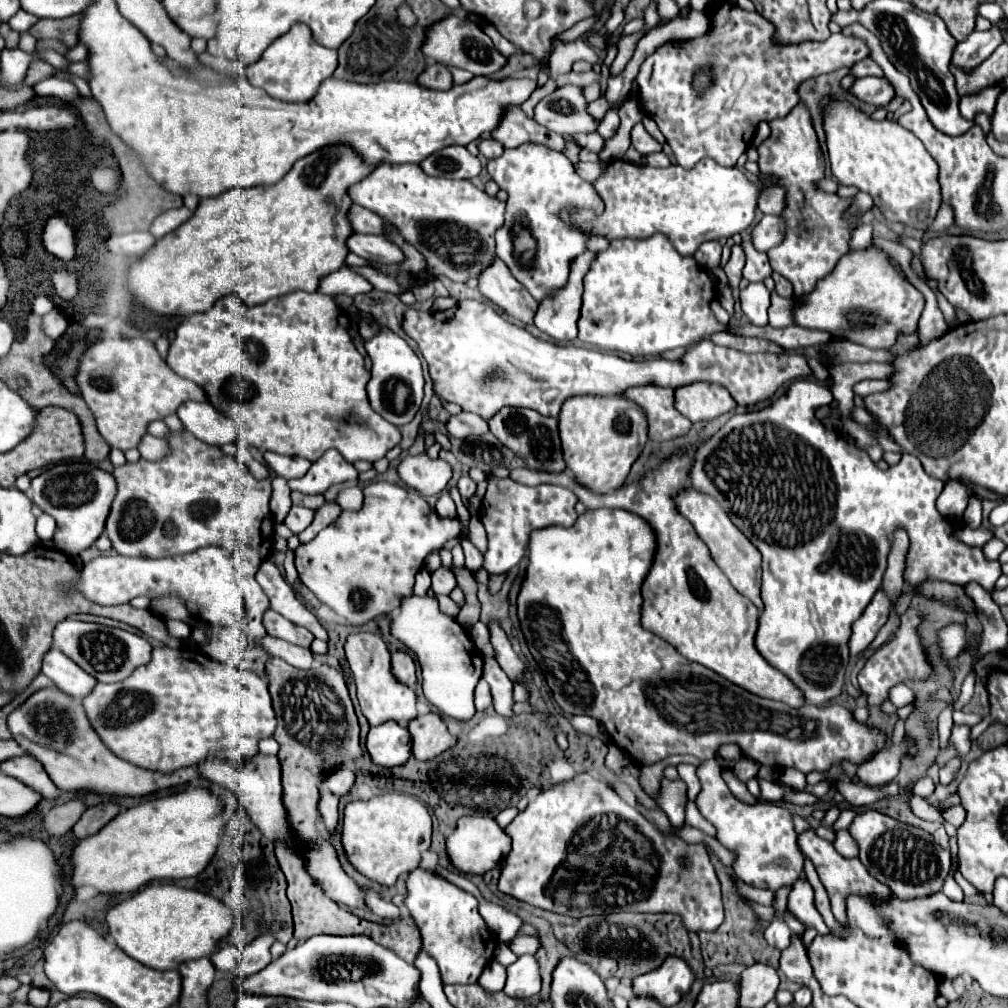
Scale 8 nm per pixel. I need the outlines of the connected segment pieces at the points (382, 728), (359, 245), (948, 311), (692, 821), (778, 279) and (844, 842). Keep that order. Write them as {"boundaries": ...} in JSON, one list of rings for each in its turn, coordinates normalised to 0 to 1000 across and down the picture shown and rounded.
{"boundaries":[[[[391,715],[367,721],[363,745],[369,757],[377,761],[395,761],[407,751],[407,727]]],[[[349,231],[343,239],[345,247],[365,259],[375,259],[375,261],[397,261],[399,249],[389,243],[381,233],[361,233],[361,231]]],[[[928,290],[928,293],[930,294],[932,306],[938,314],[938,321],[940,324],[943,324],[944,319],[948,315],[947,307],[934,291]]],[[[682,796],[680,800],[680,816],[694,822],[705,830],[710,830],[709,820],[702,815],[692,805],[689,796]]],[[[767,270],[766,276],[769,280],[769,288],[774,294],[778,296],[784,296],[787,294],[786,282],[781,277],[770,270]]],[[[839,822],[829,824],[827,840],[835,850],[851,850],[851,836],[847,834],[847,830]]]]}

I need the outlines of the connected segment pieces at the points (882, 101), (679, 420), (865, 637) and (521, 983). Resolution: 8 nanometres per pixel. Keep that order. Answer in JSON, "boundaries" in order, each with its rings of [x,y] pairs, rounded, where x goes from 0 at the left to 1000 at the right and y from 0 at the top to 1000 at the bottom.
{"boundaries":[[[[871,76],[849,78],[841,90],[851,100],[867,104],[867,106],[879,106],[883,102],[883,98],[889,94],[887,86],[881,82],[881,78],[871,78]]],[[[633,382],[621,386],[613,394],[629,398],[641,408],[643,436],[647,438],[661,438],[661,436],[675,434],[687,424],[687,420],[669,406],[667,386],[653,384],[653,382]]],[[[871,586],[863,600],[857,604],[851,616],[845,618],[845,630],[843,630],[843,652],[851,652],[857,648],[867,632],[871,630],[873,622],[879,618],[883,608],[883,596],[877,590],[877,586]]],[[[528,947],[514,949],[512,955],[504,959],[504,971],[500,985],[510,991],[526,991],[536,985],[536,965],[534,955]]]]}

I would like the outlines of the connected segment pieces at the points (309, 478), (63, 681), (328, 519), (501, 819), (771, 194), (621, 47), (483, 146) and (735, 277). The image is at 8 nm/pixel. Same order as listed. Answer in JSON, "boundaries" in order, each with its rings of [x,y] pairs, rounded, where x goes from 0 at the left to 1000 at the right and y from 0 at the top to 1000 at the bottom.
{"boundaries":[[[[333,445],[323,447],[315,457],[310,459],[306,469],[296,475],[288,475],[286,483],[300,489],[319,489],[331,479],[355,475],[355,467],[345,459]]],[[[50,644],[44,650],[42,668],[48,674],[52,674],[54,680],[71,693],[81,693],[89,689],[91,684],[95,682],[95,674],[83,668],[73,656],[63,652],[58,644]]],[[[321,499],[317,505],[313,505],[312,517],[310,517],[300,529],[296,529],[298,539],[306,539],[308,535],[312,535],[317,525],[321,525],[323,521],[327,521],[327,519],[335,513],[337,507],[339,507],[339,505],[337,505],[333,499]]],[[[502,801],[502,803],[498,803],[498,805],[492,809],[492,814],[494,814],[494,818],[500,822],[502,818],[506,818],[506,814],[508,814],[512,809],[514,809],[514,803],[512,803],[512,801]]],[[[775,185],[760,188],[760,193],[754,195],[754,209],[758,213],[773,214],[779,205],[780,188]]],[[[641,31],[628,33],[618,36],[613,41],[613,52],[609,63],[605,64],[605,76],[609,76],[611,72],[617,72],[617,68],[621,66],[621,63],[625,61],[627,53],[629,53],[632,42],[640,35]]],[[[476,138],[474,148],[476,148],[476,154],[480,154],[482,158],[490,158],[490,156],[498,154],[500,146],[494,144],[494,140],[490,140],[490,138]]],[[[728,243],[726,245],[726,255],[722,259],[722,263],[718,265],[720,273],[722,273],[722,279],[726,285],[732,285],[734,277],[736,277],[736,267],[738,267],[738,247],[734,243]]]]}

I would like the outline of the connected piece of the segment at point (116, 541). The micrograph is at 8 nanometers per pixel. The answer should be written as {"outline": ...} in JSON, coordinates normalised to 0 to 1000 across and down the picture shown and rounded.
{"outline":[[[187,428],[173,430],[167,434],[169,451],[161,457],[145,457],[139,455],[137,459],[125,459],[113,465],[115,475],[115,493],[109,503],[109,511],[105,517],[105,529],[111,537],[115,549],[125,553],[169,553],[169,551],[183,551],[190,549],[200,543],[220,543],[232,551],[234,559],[234,578],[242,592],[242,612],[238,614],[238,622],[246,634],[242,646],[238,648],[238,656],[256,656],[264,652],[264,644],[254,636],[264,630],[260,620],[260,608],[266,604],[266,592],[258,584],[252,574],[256,561],[266,553],[270,539],[272,539],[272,525],[270,525],[270,509],[268,509],[268,493],[270,493],[270,473],[252,475],[250,469],[238,459],[234,453],[222,451],[216,443],[210,443]]]}

